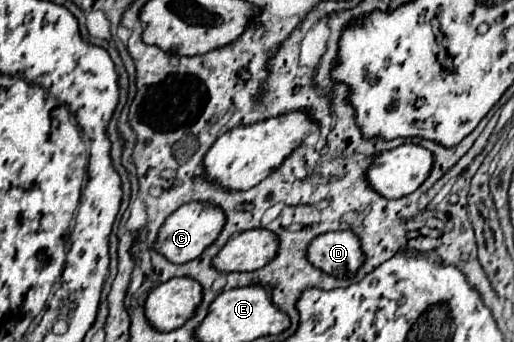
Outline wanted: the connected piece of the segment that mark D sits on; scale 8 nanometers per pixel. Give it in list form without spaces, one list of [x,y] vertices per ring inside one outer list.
[[[349,230],[319,234],[307,246],[307,260],[337,278],[353,276],[363,264],[359,238]]]

